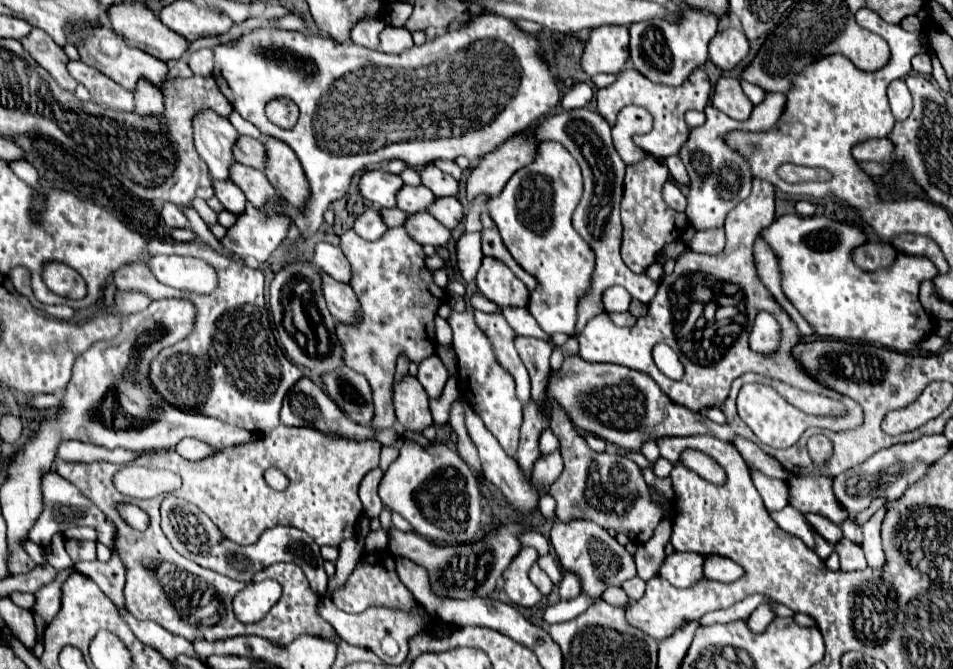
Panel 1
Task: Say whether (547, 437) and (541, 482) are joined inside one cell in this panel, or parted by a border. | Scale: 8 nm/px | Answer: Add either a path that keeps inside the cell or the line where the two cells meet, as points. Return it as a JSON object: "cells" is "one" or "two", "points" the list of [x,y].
{"cells":"two","points":[[543,455],[546,457],[548,454],[551,454],[552,452],[555,452],[556,450],[560,449]]}

